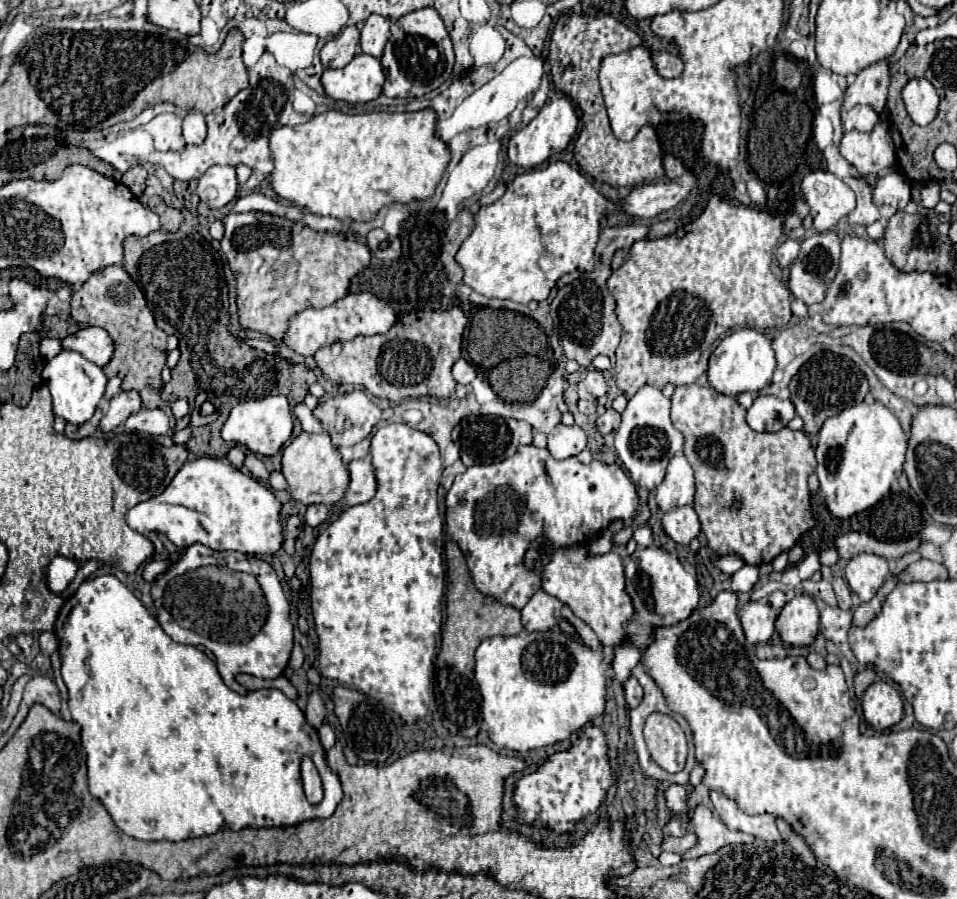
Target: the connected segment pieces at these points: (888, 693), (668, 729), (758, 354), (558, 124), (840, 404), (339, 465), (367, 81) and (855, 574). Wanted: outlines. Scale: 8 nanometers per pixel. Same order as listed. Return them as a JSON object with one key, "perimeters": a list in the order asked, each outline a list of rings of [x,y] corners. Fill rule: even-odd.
{"perimeters":[[[[885,681],[869,685],[863,695],[863,715],[877,731],[893,727],[903,717],[903,701],[899,691]]],[[[649,715],[643,735],[651,755],[687,755],[685,733],[679,723],[669,715]]],[[[737,329],[731,335],[727,335],[713,355],[709,357],[709,385],[725,395],[737,395],[737,393],[759,393],[771,383],[771,375],[775,371],[775,353],[771,349],[771,341],[755,331],[755,329]]],[[[551,97],[543,107],[541,111],[537,113],[535,119],[531,119],[525,127],[521,127],[519,131],[513,133],[513,137],[509,139],[509,145],[507,145],[507,155],[509,155],[509,161],[519,165],[519,167],[525,167],[525,169],[531,169],[531,167],[537,167],[539,163],[543,163],[549,155],[553,153],[559,153],[563,151],[571,137],[575,135],[575,129],[577,129],[577,113],[571,105],[571,101],[567,97]]],[[[831,351],[815,353],[789,383],[791,401],[795,405],[797,415],[805,423],[803,431],[807,435],[817,435],[821,425],[825,423],[825,419],[829,419],[831,415],[837,415],[845,407],[851,407],[855,403],[855,393],[861,387],[863,379],[865,379],[865,375],[849,357],[835,355]]],[[[301,433],[291,441],[289,447],[283,449],[281,459],[281,473],[285,475],[289,483],[289,493],[295,501],[301,501],[303,505],[315,505],[323,503],[327,507],[337,505],[345,497],[345,489],[349,487],[349,471],[347,465],[341,459],[341,453],[335,445],[331,445],[331,439],[327,433]]],[[[357,53],[347,67],[325,69],[321,83],[331,99],[367,103],[381,95],[385,73],[379,59],[365,53]]],[[[859,553],[857,557],[849,559],[845,567],[845,579],[849,587],[859,595],[863,603],[871,601],[879,587],[885,581],[889,565],[883,557],[871,553]]]]}

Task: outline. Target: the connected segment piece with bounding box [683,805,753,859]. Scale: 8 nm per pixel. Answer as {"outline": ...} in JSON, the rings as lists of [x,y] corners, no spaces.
{"outline":[[[697,805],[691,813],[693,831],[697,835],[697,843],[683,855],[683,859],[697,859],[707,853],[715,853],[725,845],[735,843],[753,843],[753,837],[741,831],[729,831],[727,825],[705,805]]]}

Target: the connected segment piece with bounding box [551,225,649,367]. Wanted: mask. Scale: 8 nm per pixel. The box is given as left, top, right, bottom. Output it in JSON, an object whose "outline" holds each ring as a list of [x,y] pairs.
{"outline":[[[621,225],[621,227],[605,227],[599,235],[595,247],[595,269],[591,273],[583,273],[579,279],[571,281],[563,289],[559,289],[557,297],[551,303],[551,311],[557,315],[559,341],[563,345],[565,357],[575,359],[581,367],[589,367],[595,355],[611,357],[619,345],[621,325],[615,317],[615,299],[607,291],[607,277],[611,275],[611,257],[617,249],[631,247],[635,241],[647,235],[649,227],[645,225]]]}

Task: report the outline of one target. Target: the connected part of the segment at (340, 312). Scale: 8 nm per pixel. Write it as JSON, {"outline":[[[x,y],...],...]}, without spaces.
{"outline":[[[351,293],[339,301],[335,301],[329,307],[315,309],[309,307],[289,319],[289,327],[285,337],[281,339],[287,347],[291,347],[295,353],[303,357],[311,357],[317,353],[317,349],[325,345],[333,345],[337,341],[351,341],[357,335],[381,335],[387,333],[397,321],[397,315],[393,307],[381,299],[377,299],[373,293]]]}

